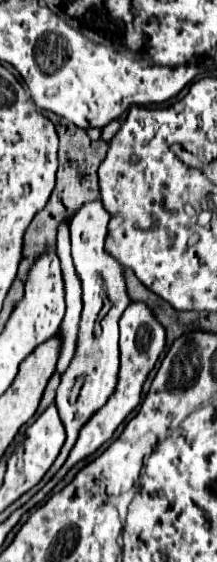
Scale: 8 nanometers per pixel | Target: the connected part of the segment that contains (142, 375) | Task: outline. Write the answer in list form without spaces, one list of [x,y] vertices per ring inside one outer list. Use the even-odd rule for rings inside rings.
[[[130,303],[128,309],[124,311],[122,319],[120,319],[120,371],[118,371],[118,385],[116,385],[114,393],[110,395],[110,399],[106,401],[106,405],[102,409],[98,409],[98,413],[94,413],[86,421],[86,425],[80,429],[78,441],[76,441],[74,449],[70,451],[70,459],[68,459],[70,467],[74,463],[78,463],[80,459],[92,455],[100,445],[104,445],[114,435],[116,427],[126,419],[126,415],[140,403],[142,385],[148,379],[148,373],[154,369],[154,363],[156,363],[158,355],[164,349],[164,343],[166,343],[166,331],[154,319],[152,311],[144,303],[138,303],[138,305]]]

